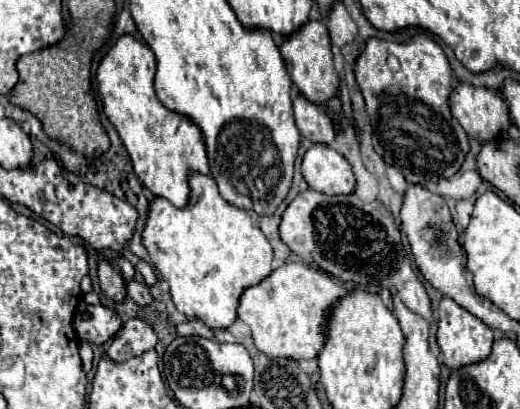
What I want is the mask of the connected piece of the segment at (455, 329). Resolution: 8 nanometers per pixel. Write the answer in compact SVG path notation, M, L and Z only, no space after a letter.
M442 297L438 305L438 345L441 360L450 369L458 369L462 365L478 363L486 359L492 351L492 341L494 341L494 331L478 317L468 313L464 307L460 307L456 301L450 297Z

